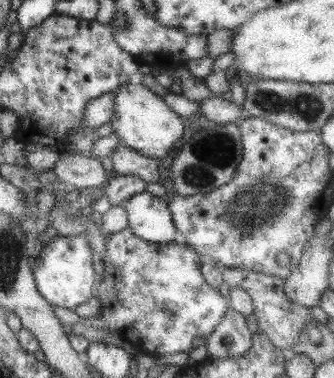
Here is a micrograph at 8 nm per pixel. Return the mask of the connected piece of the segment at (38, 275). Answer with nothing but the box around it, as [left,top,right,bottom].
[33,236,95,309]

